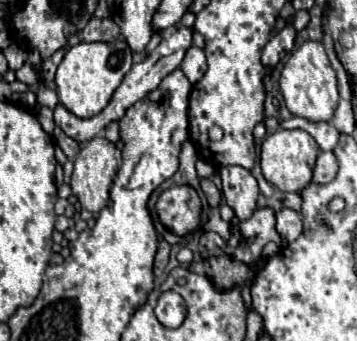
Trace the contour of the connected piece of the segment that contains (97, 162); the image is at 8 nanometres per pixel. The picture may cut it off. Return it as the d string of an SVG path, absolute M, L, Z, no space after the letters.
M104 136L82 144L74 160L74 174L70 180L72 194L78 198L82 208L98 214L106 206L118 164L116 146Z

